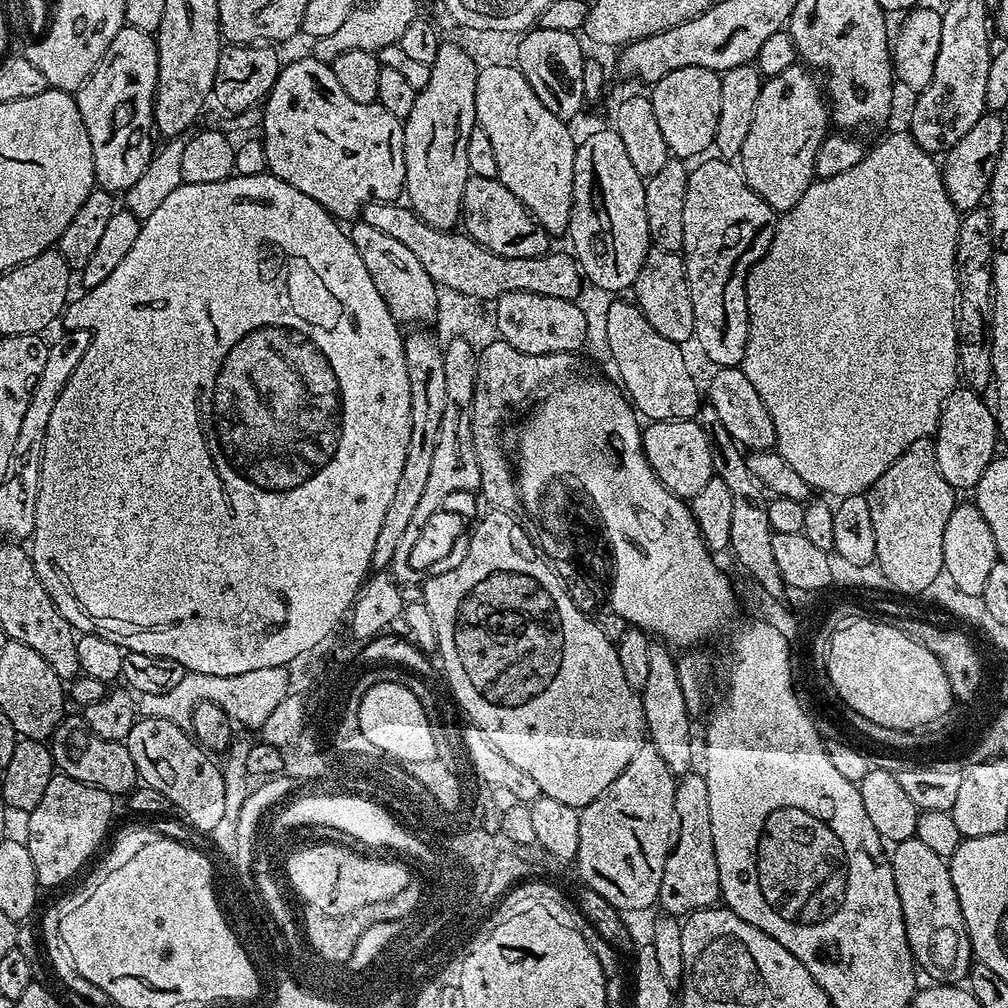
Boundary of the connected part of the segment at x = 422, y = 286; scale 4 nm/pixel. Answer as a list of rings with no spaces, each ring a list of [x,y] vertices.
[[[363,222],[353,223],[350,235],[354,242],[354,250],[358,250],[358,258],[362,258],[362,266],[366,266],[366,274],[370,274],[370,282],[374,282],[374,290],[378,290],[378,294],[382,296],[382,302],[386,304],[396,323],[401,326],[431,325],[435,318],[438,285],[432,281],[430,274],[426,274],[424,267],[418,263],[418,258],[414,258],[414,253],[407,246],[401,246],[395,238],[382,234],[382,230],[374,230],[374,226]]]

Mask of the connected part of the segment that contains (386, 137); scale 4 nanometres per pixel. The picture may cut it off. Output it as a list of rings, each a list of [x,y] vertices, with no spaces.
[[[309,58],[292,60],[281,67],[274,86],[262,101],[262,128],[267,171],[290,182],[294,190],[302,190],[318,202],[337,221],[352,222],[367,204],[376,200],[396,202],[404,192],[404,126],[394,114],[378,103],[363,105],[352,102],[334,76],[331,63]]]

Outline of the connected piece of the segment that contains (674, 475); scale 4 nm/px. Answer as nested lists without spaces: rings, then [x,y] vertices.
[[[695,419],[658,420],[649,423],[643,429],[642,435],[644,437],[644,453],[654,470],[654,474],[675,496],[690,498],[694,494],[698,494],[698,490],[702,490],[702,486],[706,486],[706,482],[710,482],[710,478],[714,475],[712,470],[712,442],[708,438],[703,423],[697,422]]]

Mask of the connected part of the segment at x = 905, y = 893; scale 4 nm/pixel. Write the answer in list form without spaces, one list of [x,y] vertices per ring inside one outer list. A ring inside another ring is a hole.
[[[915,838],[892,844],[890,859],[915,967],[932,979],[929,981],[943,982],[948,986],[959,985],[960,979],[969,975],[968,967],[974,964],[974,957],[962,908],[958,906],[958,894],[950,878],[948,860],[934,854],[934,850],[929,850]]]

